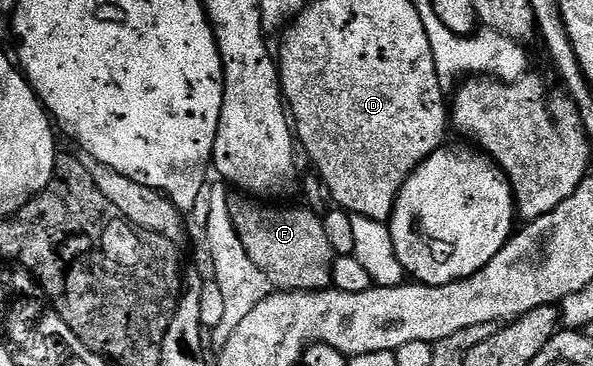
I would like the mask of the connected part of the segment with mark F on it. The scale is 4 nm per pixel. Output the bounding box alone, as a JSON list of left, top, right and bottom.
[230,195,337,292]

